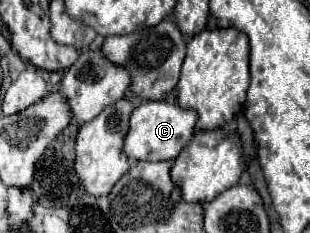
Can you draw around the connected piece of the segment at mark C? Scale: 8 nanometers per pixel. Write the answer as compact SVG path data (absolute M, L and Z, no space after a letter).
M165 100L143 102L131 114L131 130L125 138L125 152L131 160L175 160L181 150L189 144L195 134L197 110L181 108L179 104L169 104Z

